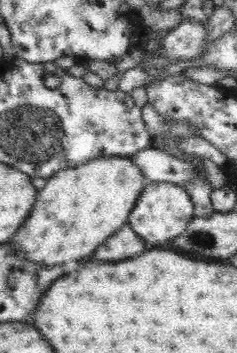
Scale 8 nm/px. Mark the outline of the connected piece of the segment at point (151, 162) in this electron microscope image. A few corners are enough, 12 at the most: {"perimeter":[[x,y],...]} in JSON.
{"perimeter":[[154,146],[133,155],[147,182],[183,186],[195,164]]}

